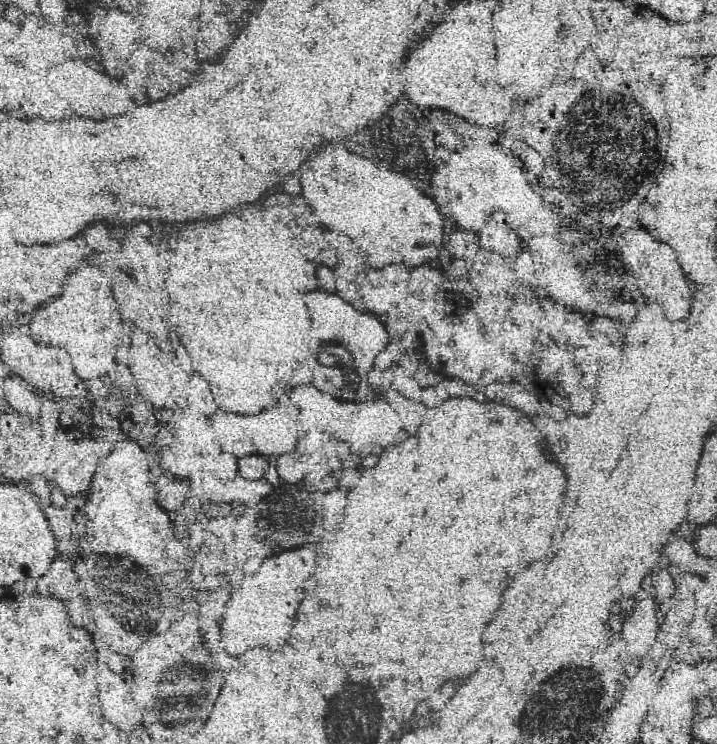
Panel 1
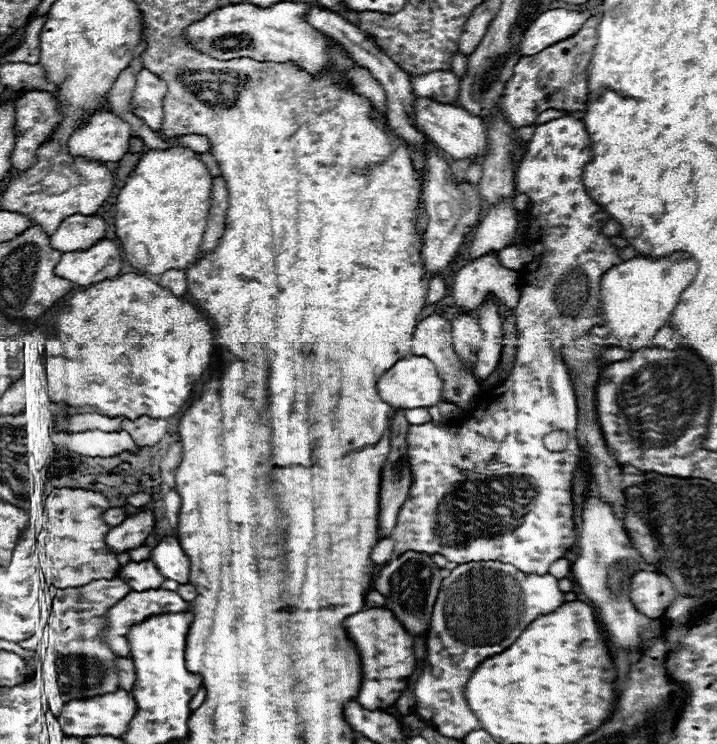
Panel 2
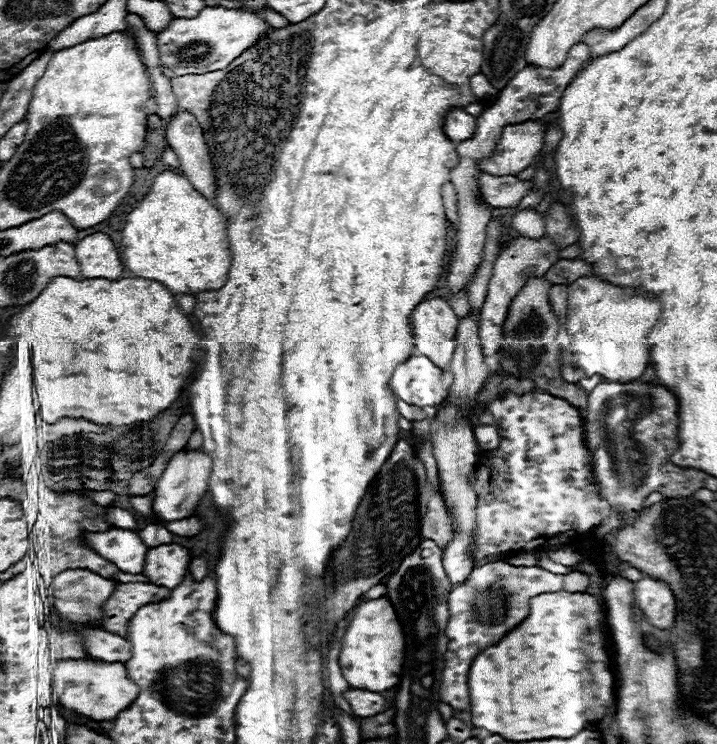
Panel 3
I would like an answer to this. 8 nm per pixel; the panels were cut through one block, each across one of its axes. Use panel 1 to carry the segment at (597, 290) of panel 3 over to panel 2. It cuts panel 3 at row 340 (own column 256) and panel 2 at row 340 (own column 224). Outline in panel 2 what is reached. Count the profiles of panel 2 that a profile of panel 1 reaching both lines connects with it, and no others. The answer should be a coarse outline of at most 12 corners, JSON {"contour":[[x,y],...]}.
{"contour":[[638,256],[606,270],[612,346],[652,348],[698,264]]}

